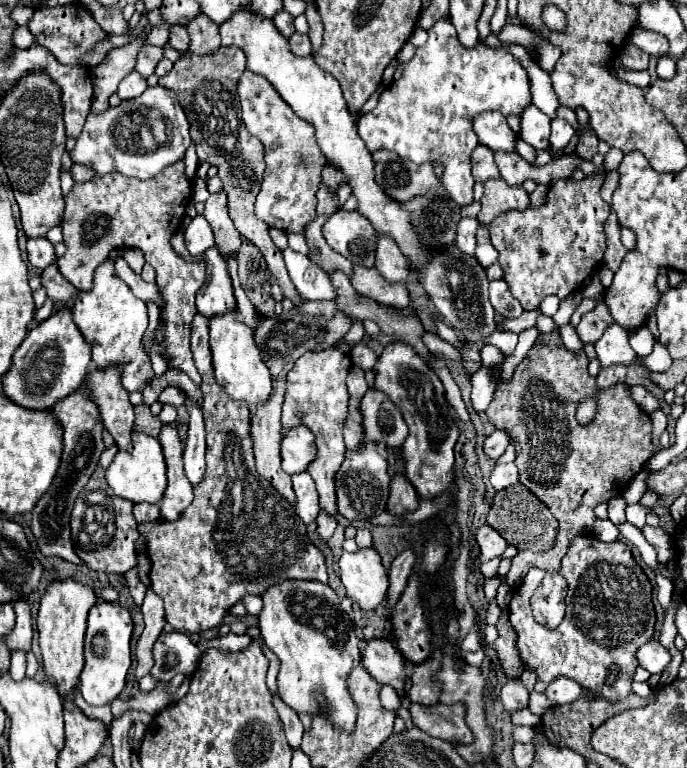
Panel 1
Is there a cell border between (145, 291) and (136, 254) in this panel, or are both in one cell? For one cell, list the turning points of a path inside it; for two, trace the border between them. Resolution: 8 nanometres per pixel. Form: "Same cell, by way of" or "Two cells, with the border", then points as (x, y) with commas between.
Two cells, with the border (121, 256), (126, 260), (126, 263), (128, 263), (128, 265), (132, 268), (132, 271), (134, 271), (134, 273), (140, 274)

